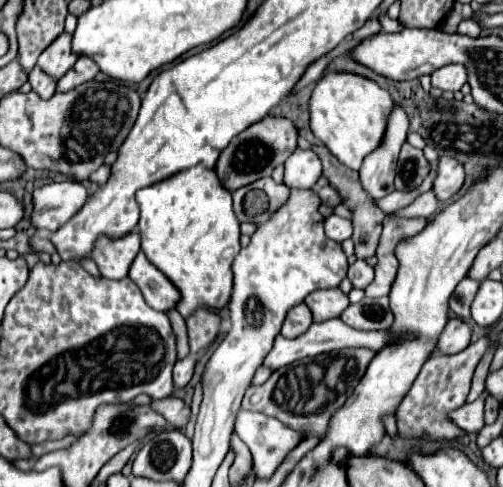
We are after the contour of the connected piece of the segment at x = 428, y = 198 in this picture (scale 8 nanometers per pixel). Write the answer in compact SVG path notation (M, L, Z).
M429 190L429 192L425 192L423 196L419 196L411 206L405 206L405 208L401 208L401 210L395 210L393 214L395 214L397 218L411 218L411 216L415 216L415 214L419 214L421 218L429 218L429 216L437 210L437 206L439 206L439 200L437 200L435 192Z

